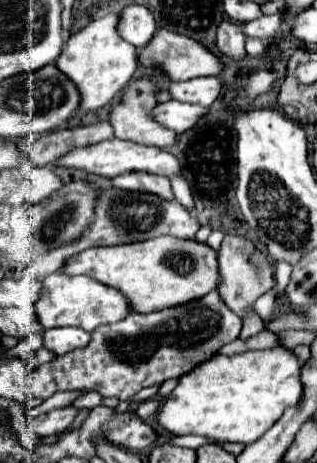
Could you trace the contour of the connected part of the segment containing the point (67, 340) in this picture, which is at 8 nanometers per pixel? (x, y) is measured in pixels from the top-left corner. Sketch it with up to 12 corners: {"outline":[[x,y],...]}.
{"outline":[[63,326],[45,330],[43,346],[67,354],[89,342],[89,332]]}

